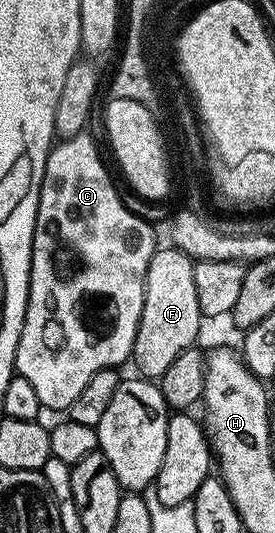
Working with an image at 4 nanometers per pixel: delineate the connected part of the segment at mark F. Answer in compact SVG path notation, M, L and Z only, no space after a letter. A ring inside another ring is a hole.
M172 244L162 245L154 250L151 256L151 264L147 264L147 276L145 277L145 295L143 296L143 312L139 316L139 328L135 332L135 344L133 345L132 365L137 365L136 373L142 378L159 380L167 368L171 368L175 356L190 349L201 330L203 315L199 308L199 296L195 296L195 272L193 271L193 259L189 258L181 250Z

